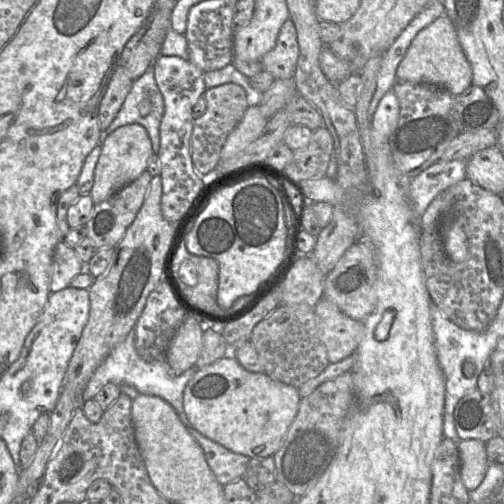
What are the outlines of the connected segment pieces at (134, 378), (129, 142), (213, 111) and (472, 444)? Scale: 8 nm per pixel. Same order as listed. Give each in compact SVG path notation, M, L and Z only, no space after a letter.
M134 331L117 344L102 364L96 369L90 381L83 390L83 400L92 400L99 390L108 383L118 385L127 383L137 389L140 394L158 396L168 402L179 415L183 424L190 427L190 422L184 412L183 392L198 368L193 367L183 372L175 372L164 361L146 361L139 356L135 348Z
M127 124L103 136L101 153L94 171L94 183L89 193L94 204L99 204L120 189L136 180L154 155L151 139L146 129L139 124Z
M234 83L208 88L203 97L206 101L206 111L201 117L194 120L190 142L192 162L200 178L217 166L227 137L239 124L248 107L245 91Z
M470 439L460 440L457 444L461 479L468 491L473 491L483 482L490 465L485 442Z

